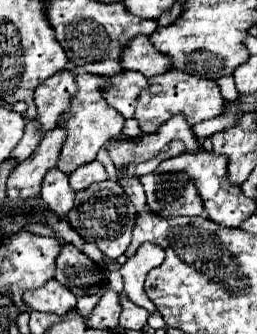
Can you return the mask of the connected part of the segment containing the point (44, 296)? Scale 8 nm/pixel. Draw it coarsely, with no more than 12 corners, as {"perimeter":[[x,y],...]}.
{"perimeter":[[49,280],[27,290],[31,310],[59,316],[73,310],[77,298],[59,282]]}

